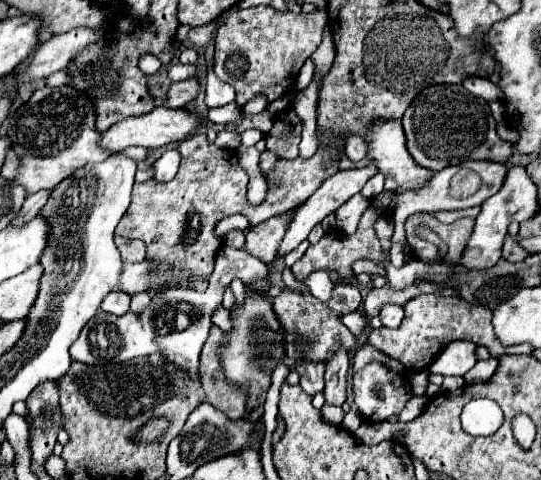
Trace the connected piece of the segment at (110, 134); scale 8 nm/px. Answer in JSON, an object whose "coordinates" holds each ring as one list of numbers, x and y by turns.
{"coordinates":[[154,107,150,113,136,115,136,117,126,117,120,123,114,123,114,127,110,127,108,131,102,133,100,147,104,151,110,151,110,153,124,151,126,147,132,147,132,145,156,149,156,147,162,147,162,145,186,139,198,127,198,121,200,121,200,115,190,113,190,111,182,111,182,109,170,111,166,107]]}

